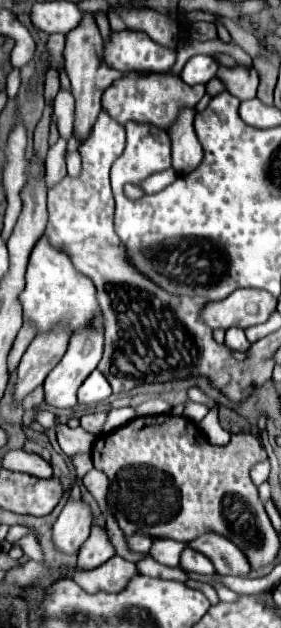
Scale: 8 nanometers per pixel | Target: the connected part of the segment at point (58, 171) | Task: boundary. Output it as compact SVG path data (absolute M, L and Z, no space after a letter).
M59 139L57 145L51 147L47 153L47 161L45 161L45 165L47 165L47 179L45 179L47 189L55 187L65 177L65 157L63 157L65 145L67 143L63 139Z

